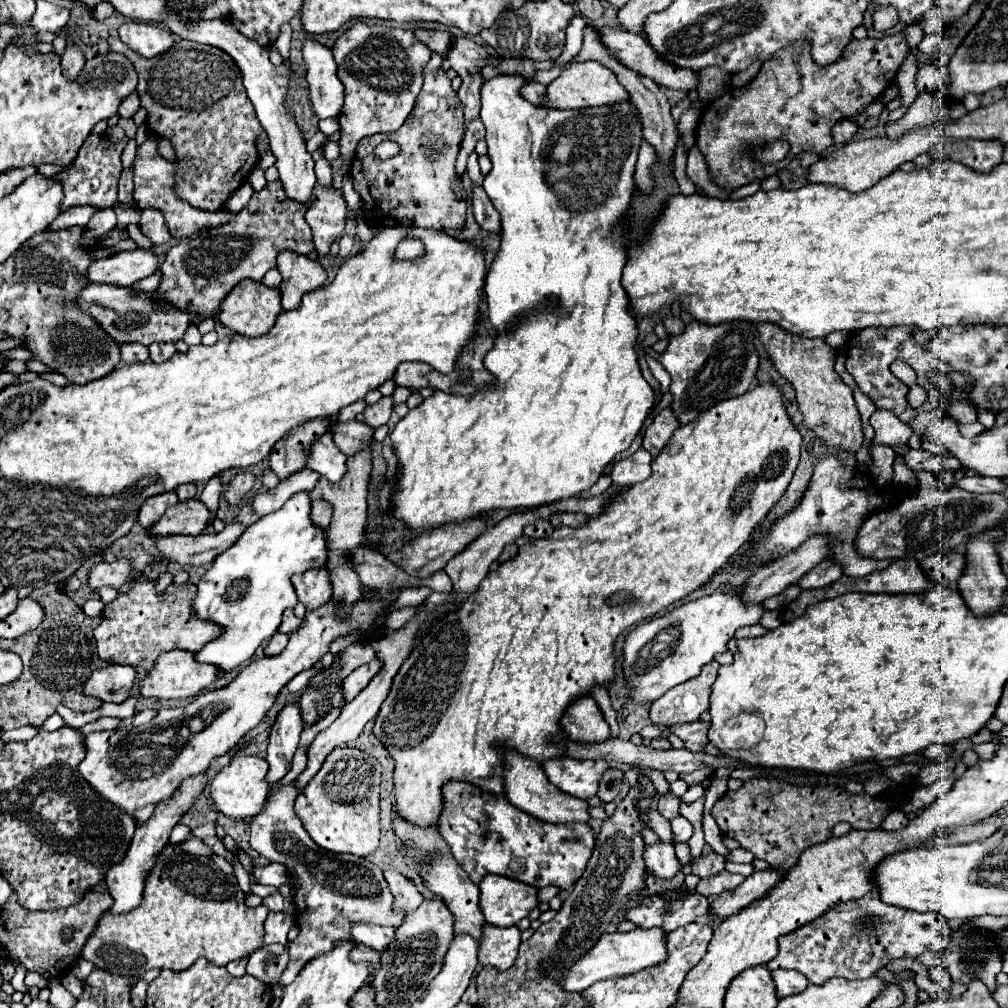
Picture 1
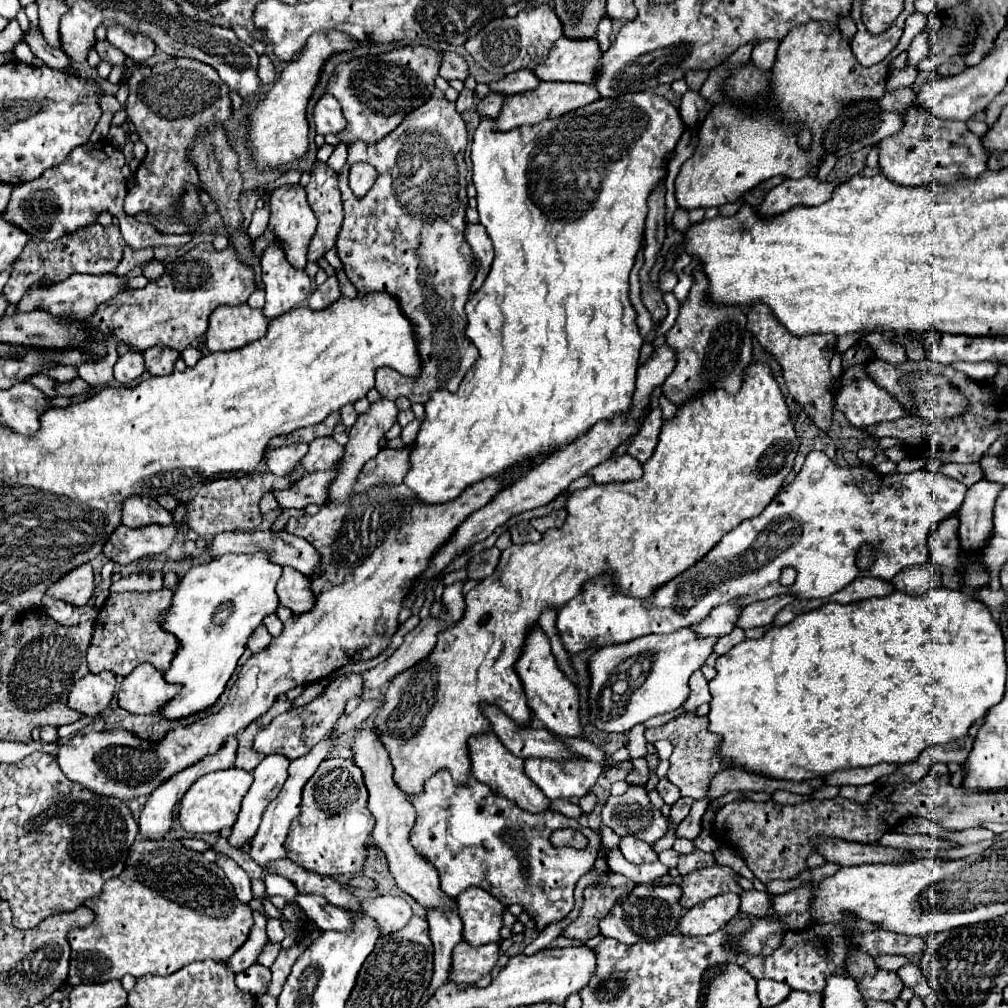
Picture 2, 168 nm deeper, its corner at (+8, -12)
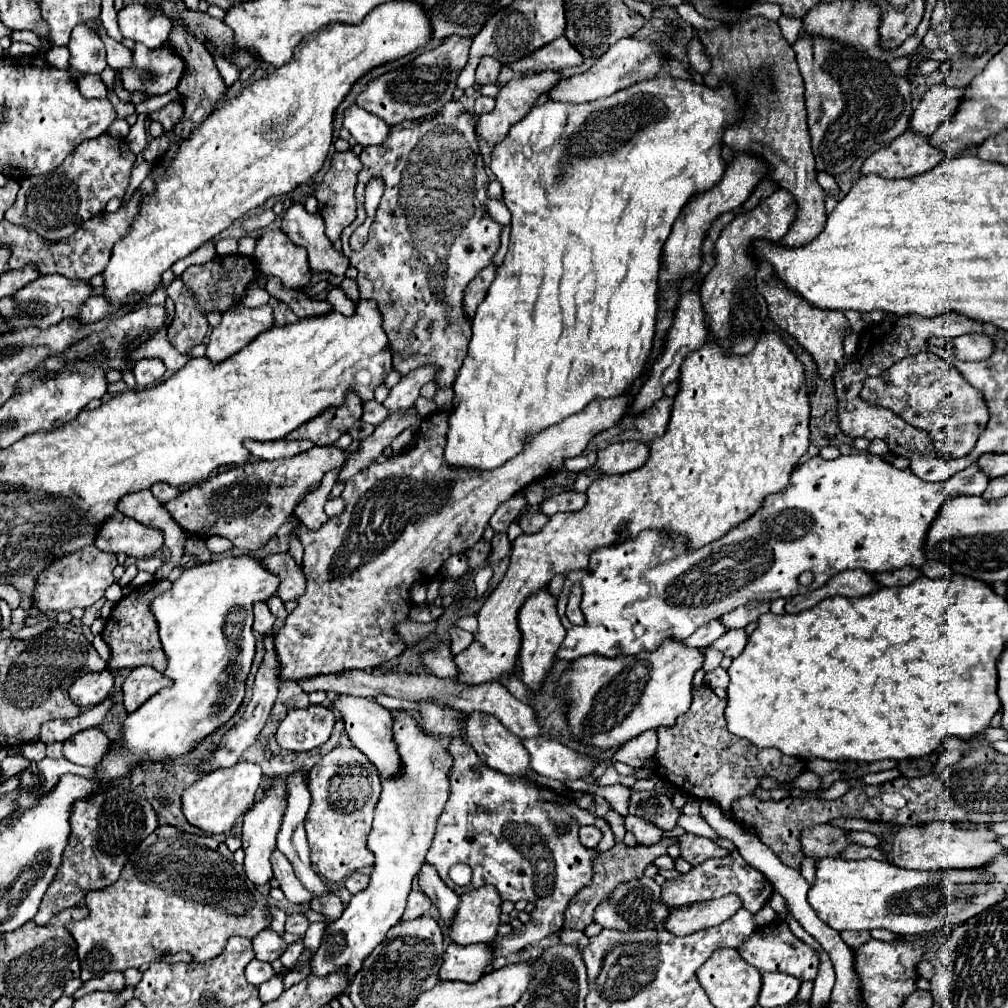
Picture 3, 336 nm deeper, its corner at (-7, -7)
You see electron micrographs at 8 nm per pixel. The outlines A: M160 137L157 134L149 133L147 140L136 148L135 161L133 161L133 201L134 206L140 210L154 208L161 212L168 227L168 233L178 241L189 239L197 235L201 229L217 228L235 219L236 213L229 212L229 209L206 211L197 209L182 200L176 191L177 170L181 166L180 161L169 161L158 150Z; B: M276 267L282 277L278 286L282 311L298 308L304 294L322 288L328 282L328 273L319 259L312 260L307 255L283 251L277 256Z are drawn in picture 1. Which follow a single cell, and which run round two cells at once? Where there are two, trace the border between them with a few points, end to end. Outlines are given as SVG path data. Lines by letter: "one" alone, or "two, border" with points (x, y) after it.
A: one
B: one

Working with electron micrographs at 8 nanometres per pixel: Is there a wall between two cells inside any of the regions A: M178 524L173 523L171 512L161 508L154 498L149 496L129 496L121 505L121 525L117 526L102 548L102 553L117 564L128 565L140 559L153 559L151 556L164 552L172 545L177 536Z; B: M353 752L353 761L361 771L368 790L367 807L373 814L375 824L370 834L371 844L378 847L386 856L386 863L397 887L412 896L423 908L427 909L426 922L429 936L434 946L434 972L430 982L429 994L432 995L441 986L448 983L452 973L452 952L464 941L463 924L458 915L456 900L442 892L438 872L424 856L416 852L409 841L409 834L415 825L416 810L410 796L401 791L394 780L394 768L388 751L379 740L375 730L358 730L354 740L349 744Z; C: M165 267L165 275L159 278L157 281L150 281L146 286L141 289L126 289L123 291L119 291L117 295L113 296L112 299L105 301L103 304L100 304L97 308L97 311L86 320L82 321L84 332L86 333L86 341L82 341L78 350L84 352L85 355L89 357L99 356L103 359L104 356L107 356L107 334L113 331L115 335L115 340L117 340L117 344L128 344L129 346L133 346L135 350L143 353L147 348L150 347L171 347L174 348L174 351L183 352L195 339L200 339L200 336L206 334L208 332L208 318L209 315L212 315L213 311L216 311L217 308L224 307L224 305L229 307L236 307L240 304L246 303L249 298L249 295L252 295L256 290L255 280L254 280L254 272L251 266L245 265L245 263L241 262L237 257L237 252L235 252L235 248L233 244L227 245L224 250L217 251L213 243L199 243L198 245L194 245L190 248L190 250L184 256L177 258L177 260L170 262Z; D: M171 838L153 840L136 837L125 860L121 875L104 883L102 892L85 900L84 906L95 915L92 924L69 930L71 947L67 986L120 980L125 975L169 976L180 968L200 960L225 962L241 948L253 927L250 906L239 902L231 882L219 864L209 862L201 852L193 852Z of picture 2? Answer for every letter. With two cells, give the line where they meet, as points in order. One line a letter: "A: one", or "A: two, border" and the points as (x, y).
A: two, border (121, 523), (129, 527), (139, 527), (153, 523), (161, 525), (173, 524)
B: two, border (427, 909), (429, 907), (436, 907), (440, 910), (453, 910), (457, 913)
C: one
D: one

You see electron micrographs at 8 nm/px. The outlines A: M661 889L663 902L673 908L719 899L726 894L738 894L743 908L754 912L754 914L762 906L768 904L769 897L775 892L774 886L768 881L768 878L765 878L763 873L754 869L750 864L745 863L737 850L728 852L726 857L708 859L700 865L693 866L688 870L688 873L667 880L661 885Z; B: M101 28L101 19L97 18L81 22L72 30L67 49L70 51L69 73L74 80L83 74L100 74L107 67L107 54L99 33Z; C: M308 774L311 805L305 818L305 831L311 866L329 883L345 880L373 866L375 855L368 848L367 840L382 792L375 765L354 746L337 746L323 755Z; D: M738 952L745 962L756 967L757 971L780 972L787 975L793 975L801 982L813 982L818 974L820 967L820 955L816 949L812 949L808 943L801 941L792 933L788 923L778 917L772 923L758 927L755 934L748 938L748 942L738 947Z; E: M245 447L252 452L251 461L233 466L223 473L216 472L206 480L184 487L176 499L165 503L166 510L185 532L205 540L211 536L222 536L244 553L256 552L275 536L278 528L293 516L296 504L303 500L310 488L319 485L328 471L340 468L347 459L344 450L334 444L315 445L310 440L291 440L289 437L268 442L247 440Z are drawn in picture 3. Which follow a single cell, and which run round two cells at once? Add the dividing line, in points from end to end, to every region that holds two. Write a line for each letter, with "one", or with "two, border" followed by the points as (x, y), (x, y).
A: one
B: one
C: one
D: one
E: two, border (315, 445), (312, 445), (303, 452), (285, 458), (253, 459)

